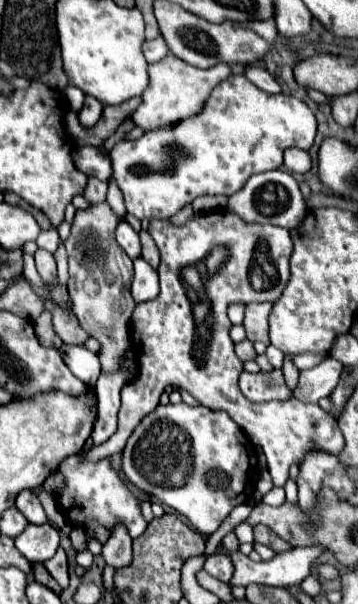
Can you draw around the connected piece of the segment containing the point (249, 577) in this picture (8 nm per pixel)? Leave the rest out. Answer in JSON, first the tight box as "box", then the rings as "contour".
{"box":[222,532,323,587],"contour":[[[234,532],[228,533],[222,539],[222,543],[229,549],[235,567],[233,577],[231,581],[229,581],[231,587],[233,587],[233,585],[243,585],[243,587],[247,587],[254,583],[257,585],[273,585],[273,587],[291,587],[291,585],[295,585],[295,583],[301,583],[301,581],[311,573],[311,567],[313,567],[315,559],[323,553],[323,549],[319,549],[319,547],[309,549],[309,551],[305,551],[305,547],[295,547],[295,549],[291,549],[291,551],[287,551],[287,553],[275,555],[271,561],[255,563],[255,561],[251,561],[249,557],[245,557],[245,555],[241,555],[241,553],[237,551],[239,541]]]}

